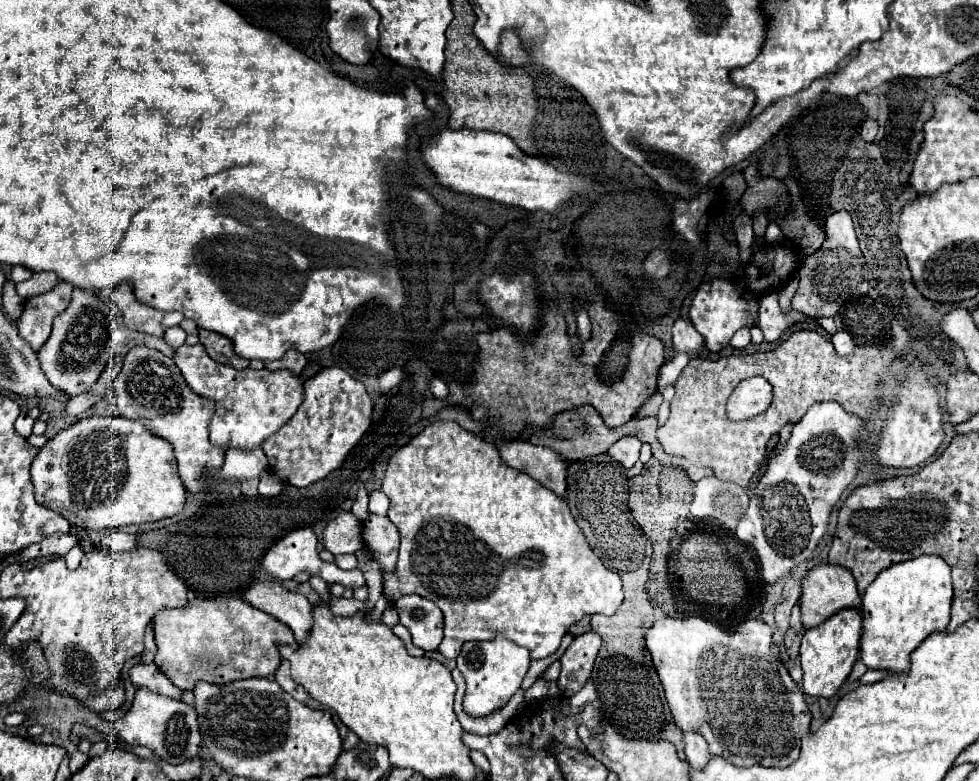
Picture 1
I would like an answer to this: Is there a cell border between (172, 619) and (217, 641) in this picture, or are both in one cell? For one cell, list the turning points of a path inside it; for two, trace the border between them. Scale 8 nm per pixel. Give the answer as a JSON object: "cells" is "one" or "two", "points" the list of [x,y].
{"cells":"one","points":[[207,628]]}

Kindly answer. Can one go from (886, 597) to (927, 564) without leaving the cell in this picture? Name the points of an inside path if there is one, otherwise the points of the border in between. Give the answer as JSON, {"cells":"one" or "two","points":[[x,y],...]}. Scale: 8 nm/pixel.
{"cells":"one","points":[[904,581]]}

